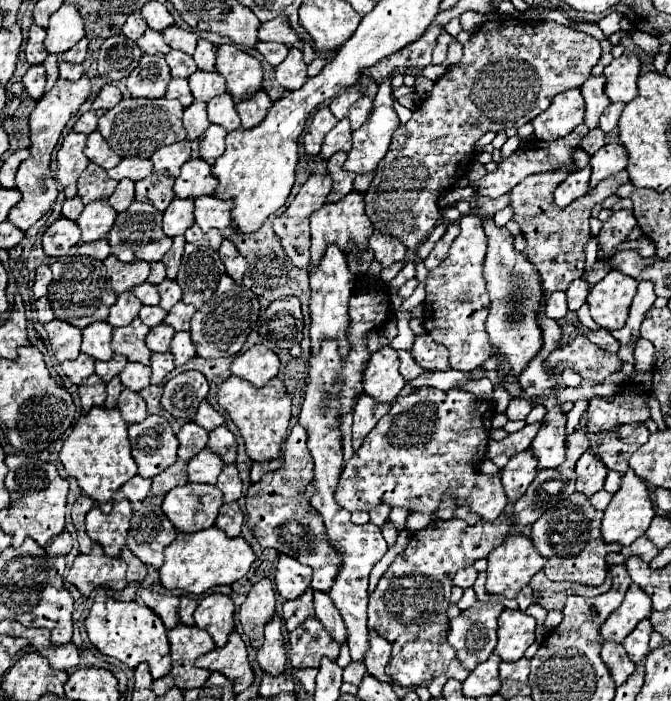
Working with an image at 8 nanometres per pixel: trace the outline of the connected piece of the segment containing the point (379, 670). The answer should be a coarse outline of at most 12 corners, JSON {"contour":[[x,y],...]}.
{"contour":[[370,632],[366,662],[368,674],[392,682],[384,672],[390,660],[390,644]]}

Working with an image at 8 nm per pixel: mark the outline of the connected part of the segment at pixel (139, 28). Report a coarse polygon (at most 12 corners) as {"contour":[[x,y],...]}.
{"contour":[[140,12],[130,14],[122,34],[136,42],[146,30]]}

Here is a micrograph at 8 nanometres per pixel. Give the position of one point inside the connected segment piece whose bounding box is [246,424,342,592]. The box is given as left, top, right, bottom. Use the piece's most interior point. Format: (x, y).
(280, 516)

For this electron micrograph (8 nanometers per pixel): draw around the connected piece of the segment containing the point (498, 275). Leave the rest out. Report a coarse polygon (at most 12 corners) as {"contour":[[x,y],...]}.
{"contour":[[484,220],[492,350],[518,378],[542,346],[540,274]]}

